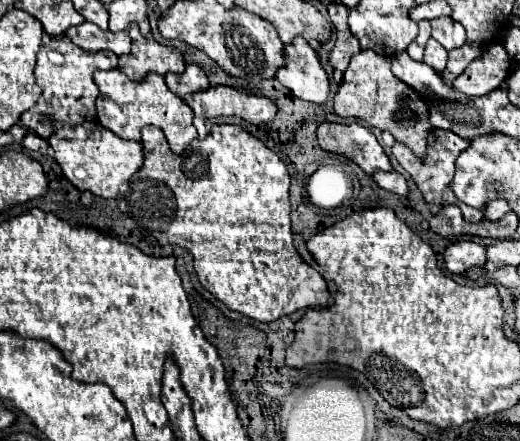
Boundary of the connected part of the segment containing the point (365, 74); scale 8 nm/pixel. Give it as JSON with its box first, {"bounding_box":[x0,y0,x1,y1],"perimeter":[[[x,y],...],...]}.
{"bounding_box":[334,49,432,155],"perimeter":[[[364,49],[352,57],[348,69],[344,71],[338,95],[334,99],[334,111],[344,119],[358,117],[370,127],[390,131],[396,141],[404,141],[404,145],[408,145],[416,155],[424,153],[428,129],[432,129],[426,101],[418,97],[410,87],[404,87],[404,83],[394,79],[390,59],[384,59],[382,55],[376,55],[370,49]]]}

